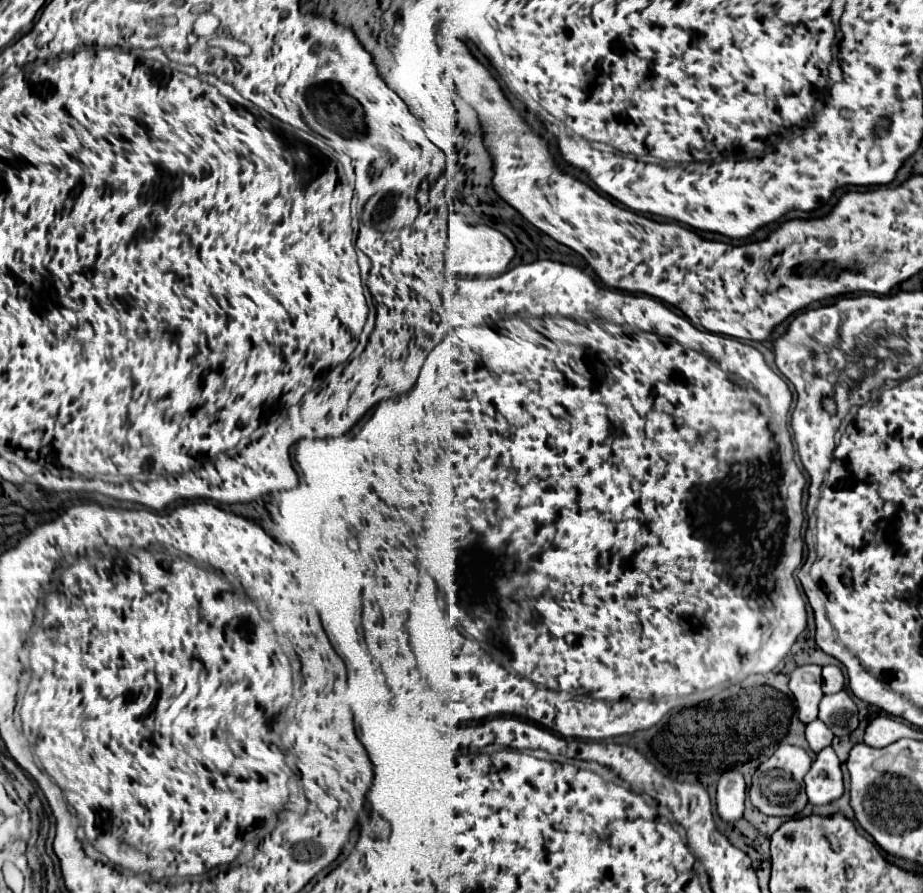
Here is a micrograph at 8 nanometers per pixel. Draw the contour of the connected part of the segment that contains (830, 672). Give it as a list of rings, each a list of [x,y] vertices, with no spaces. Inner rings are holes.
[[[837,665],[823,667],[823,693],[837,693],[845,685],[843,671]]]

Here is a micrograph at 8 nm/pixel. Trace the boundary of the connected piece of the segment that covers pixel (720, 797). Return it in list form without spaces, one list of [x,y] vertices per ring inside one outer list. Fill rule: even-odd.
[[[737,771],[721,775],[717,785],[717,813],[723,821],[735,823],[743,817],[745,809],[745,779]]]

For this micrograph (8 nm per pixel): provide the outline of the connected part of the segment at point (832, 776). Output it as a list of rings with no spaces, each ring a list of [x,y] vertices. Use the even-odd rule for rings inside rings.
[[[825,747],[817,753],[809,773],[805,775],[807,797],[813,805],[829,805],[843,795],[841,763],[833,747]]]

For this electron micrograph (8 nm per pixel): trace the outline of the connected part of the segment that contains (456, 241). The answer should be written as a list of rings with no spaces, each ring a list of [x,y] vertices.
[[[457,221],[449,229],[449,241],[445,249],[445,267],[449,275],[457,277],[497,277],[507,271],[507,265],[515,257],[513,243],[497,229],[487,225],[469,225]]]

